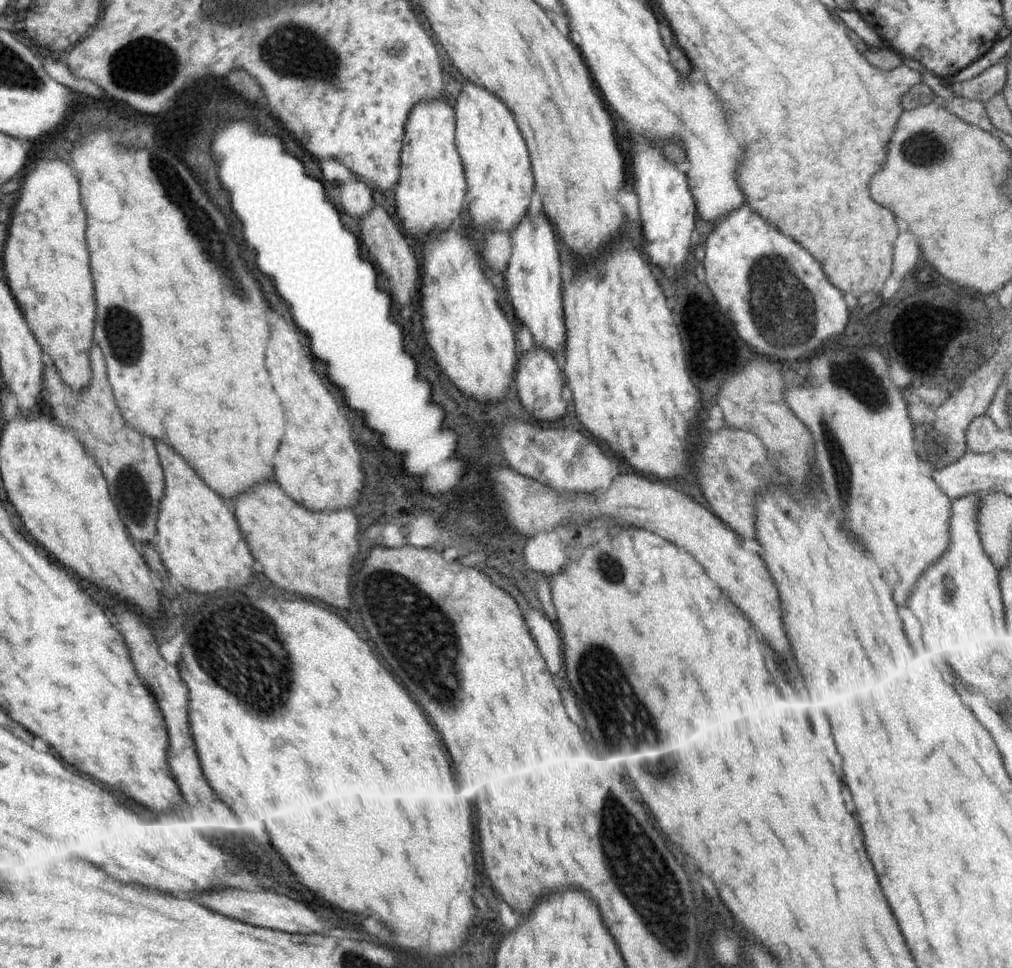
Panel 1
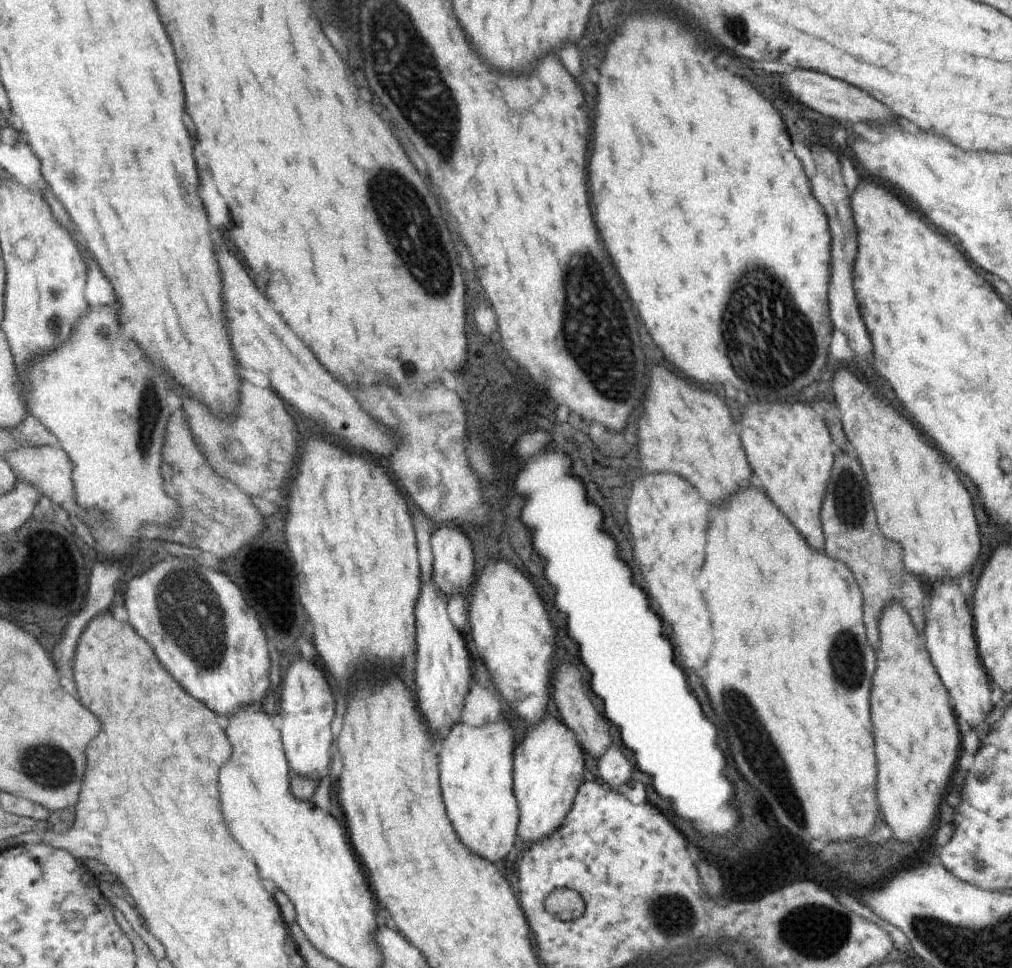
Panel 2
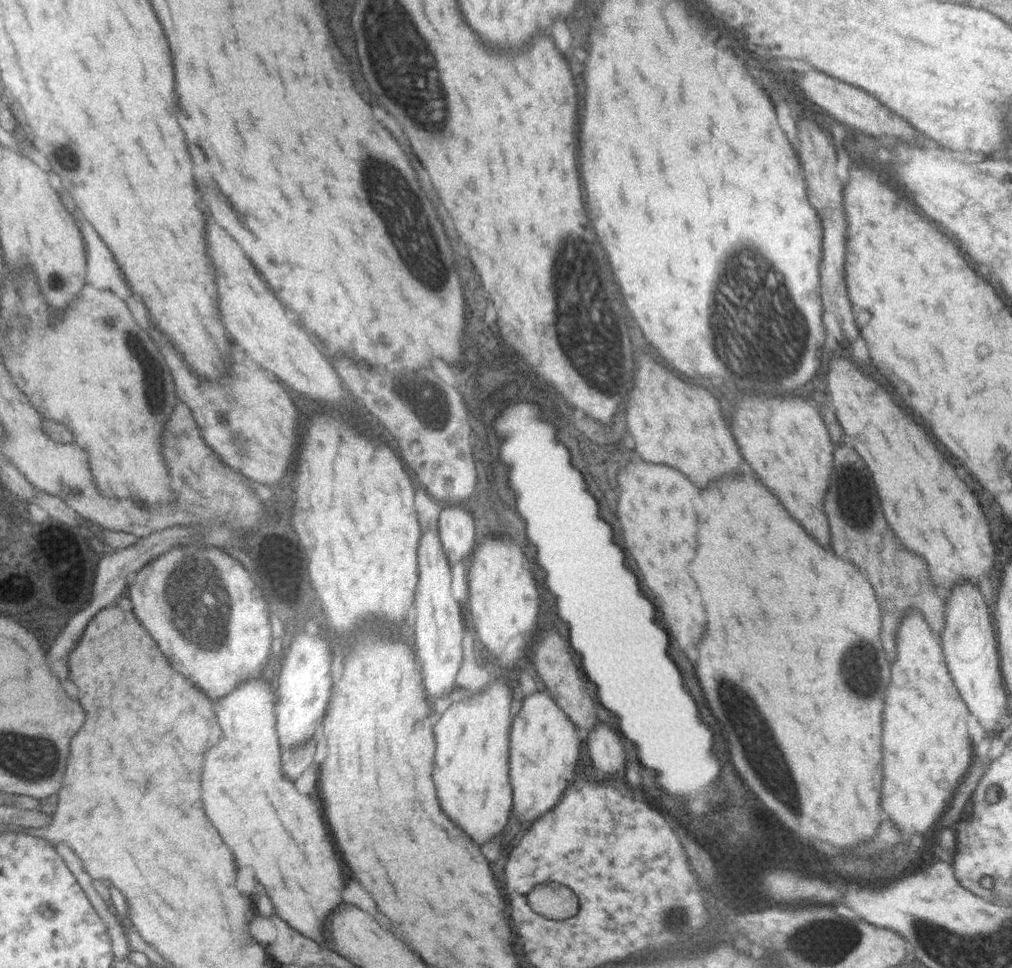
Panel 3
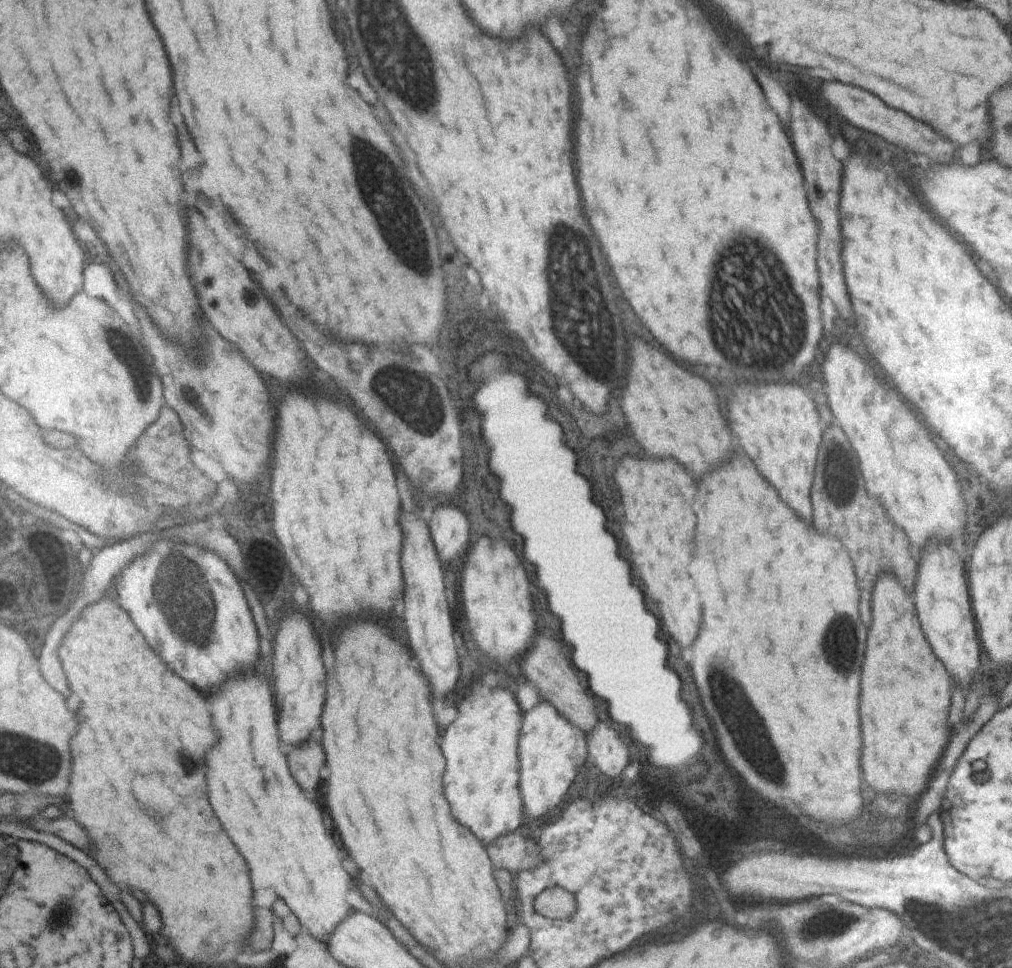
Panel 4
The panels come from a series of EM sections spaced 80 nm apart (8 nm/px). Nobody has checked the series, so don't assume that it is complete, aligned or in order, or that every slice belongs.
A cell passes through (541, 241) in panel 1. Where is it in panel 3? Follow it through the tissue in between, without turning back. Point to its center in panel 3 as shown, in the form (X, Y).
(439, 631)

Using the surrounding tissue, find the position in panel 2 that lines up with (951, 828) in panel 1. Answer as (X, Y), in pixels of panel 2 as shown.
(99, 106)

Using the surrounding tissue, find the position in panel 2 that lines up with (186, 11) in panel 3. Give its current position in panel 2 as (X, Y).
(190, 24)

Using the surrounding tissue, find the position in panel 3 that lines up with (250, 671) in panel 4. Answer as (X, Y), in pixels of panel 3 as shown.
(254, 661)

